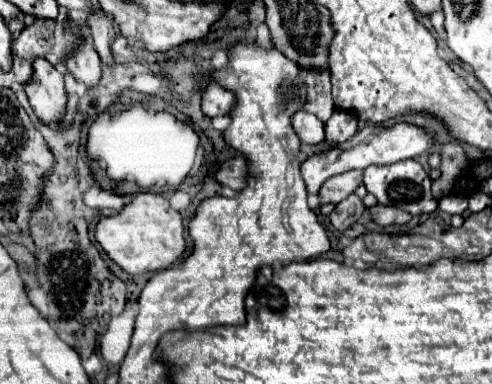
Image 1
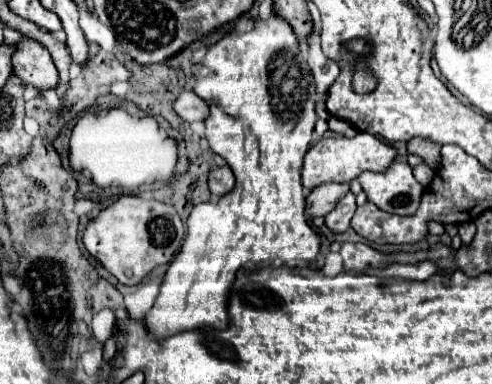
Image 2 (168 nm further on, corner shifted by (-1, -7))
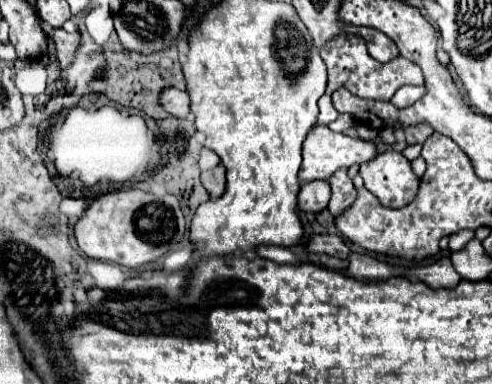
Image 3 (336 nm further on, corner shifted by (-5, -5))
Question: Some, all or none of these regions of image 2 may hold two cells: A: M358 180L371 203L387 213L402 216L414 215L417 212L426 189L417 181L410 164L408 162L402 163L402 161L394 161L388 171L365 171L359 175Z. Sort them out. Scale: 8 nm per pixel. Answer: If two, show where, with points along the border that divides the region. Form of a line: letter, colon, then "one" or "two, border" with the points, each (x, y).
A: one

